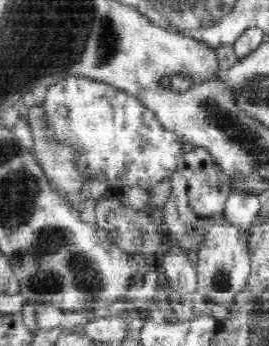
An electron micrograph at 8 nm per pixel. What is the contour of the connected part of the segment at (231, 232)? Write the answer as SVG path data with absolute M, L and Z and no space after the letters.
M226 218L215 219L204 232L203 244L197 248L197 259L194 262L196 277L199 280L197 292L207 296L211 302L229 308L248 283L250 256L248 253L247 230L242 230L227 221Z

